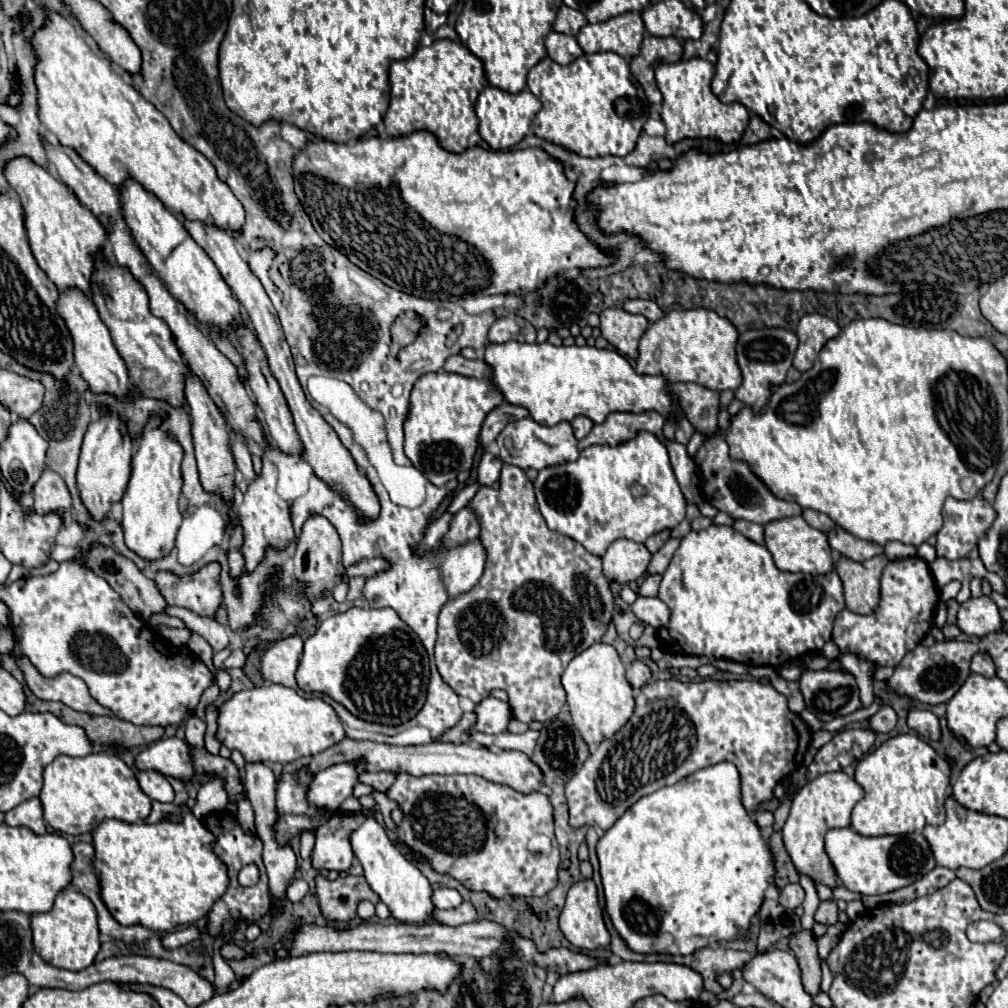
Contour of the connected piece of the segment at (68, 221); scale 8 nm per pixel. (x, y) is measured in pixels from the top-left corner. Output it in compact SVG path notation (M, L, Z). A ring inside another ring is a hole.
M18 156L4 166L4 176L10 188L20 196L24 208L24 226L28 242L38 266L58 286L58 290L76 286L90 296L92 254L106 244L106 230L98 218L72 194L72 190L54 178L46 168L34 164L30 158Z

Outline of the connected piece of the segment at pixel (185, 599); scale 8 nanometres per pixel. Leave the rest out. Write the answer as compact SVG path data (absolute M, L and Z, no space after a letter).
M210 562L210 564L202 566L198 572L190 574L190 576L178 576L178 574L174 574L174 572L156 572L154 582L156 582L160 594L164 596L164 600L166 600L170 606L188 608L188 610L196 612L198 616L208 616L208 618L212 618L214 612L218 610L218 606L222 604L220 564L218 564L218 562Z

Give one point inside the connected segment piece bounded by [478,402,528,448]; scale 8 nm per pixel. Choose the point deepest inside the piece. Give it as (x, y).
(499, 417)

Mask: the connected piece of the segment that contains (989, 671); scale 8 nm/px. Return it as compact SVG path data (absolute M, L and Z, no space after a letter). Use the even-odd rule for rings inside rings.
M976 652L976 654L972 656L970 670L972 670L972 672L976 672L976 674L980 674L980 676L986 676L986 678L996 676L994 662L992 662L990 654L986 654L986 652Z

